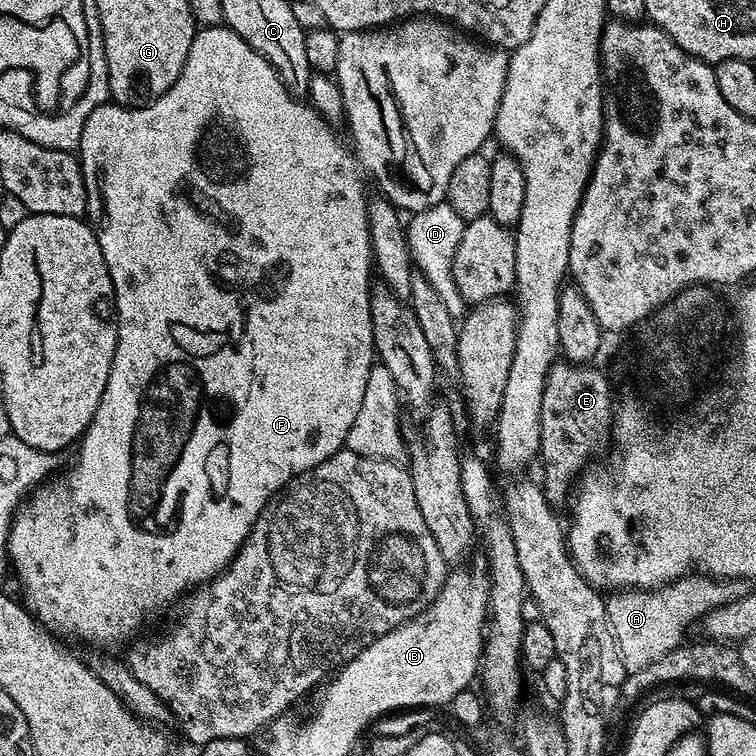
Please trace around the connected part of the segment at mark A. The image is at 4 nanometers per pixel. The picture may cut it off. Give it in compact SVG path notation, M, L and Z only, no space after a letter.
M702 574L684 576L658 589L625 589L607 597L607 618L620 648L625 671L637 672L685 641L686 630L710 610L737 600L744 588L737 581L722 581Z

